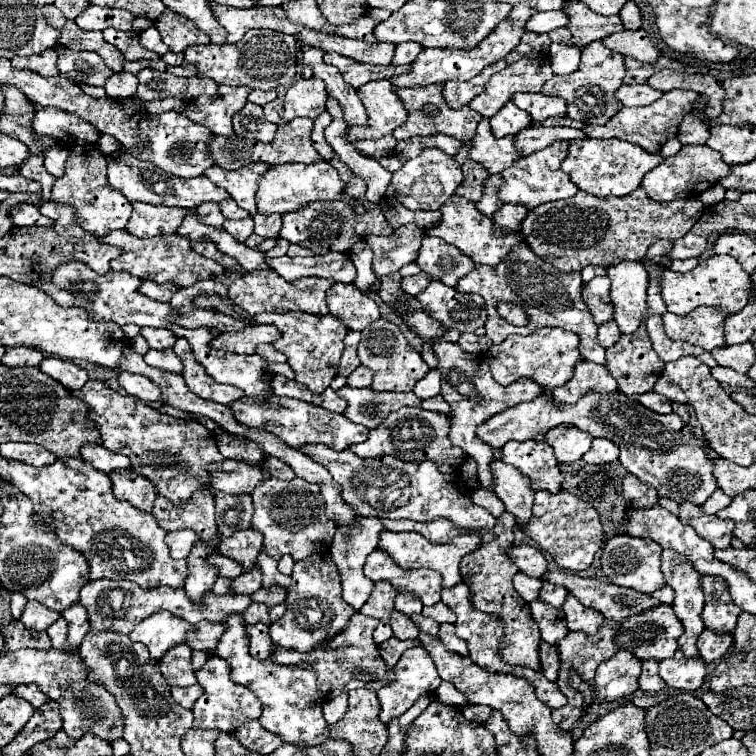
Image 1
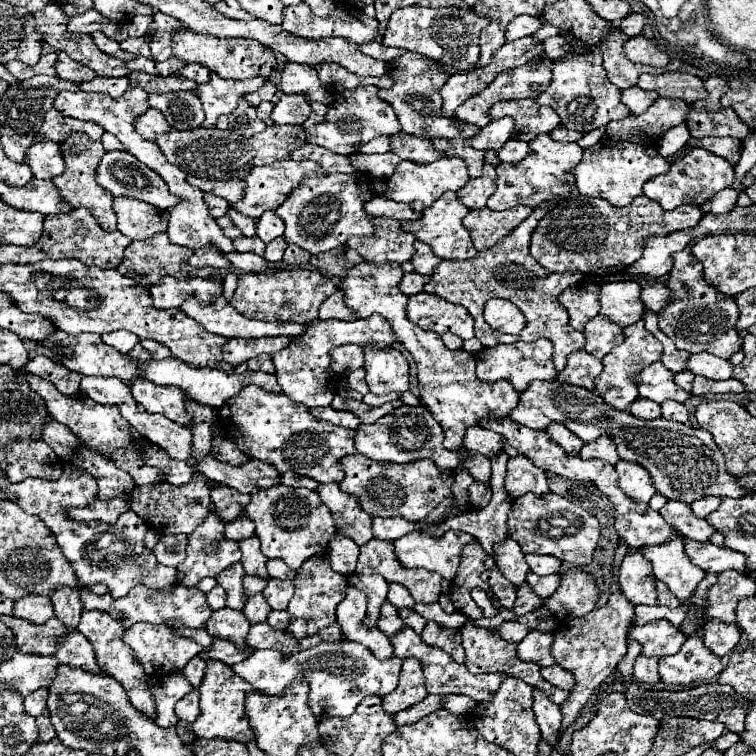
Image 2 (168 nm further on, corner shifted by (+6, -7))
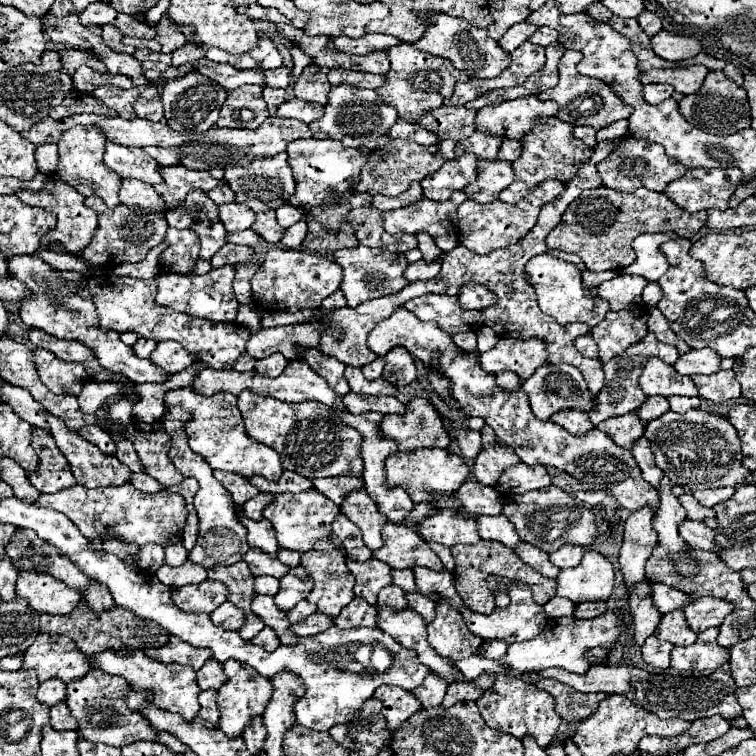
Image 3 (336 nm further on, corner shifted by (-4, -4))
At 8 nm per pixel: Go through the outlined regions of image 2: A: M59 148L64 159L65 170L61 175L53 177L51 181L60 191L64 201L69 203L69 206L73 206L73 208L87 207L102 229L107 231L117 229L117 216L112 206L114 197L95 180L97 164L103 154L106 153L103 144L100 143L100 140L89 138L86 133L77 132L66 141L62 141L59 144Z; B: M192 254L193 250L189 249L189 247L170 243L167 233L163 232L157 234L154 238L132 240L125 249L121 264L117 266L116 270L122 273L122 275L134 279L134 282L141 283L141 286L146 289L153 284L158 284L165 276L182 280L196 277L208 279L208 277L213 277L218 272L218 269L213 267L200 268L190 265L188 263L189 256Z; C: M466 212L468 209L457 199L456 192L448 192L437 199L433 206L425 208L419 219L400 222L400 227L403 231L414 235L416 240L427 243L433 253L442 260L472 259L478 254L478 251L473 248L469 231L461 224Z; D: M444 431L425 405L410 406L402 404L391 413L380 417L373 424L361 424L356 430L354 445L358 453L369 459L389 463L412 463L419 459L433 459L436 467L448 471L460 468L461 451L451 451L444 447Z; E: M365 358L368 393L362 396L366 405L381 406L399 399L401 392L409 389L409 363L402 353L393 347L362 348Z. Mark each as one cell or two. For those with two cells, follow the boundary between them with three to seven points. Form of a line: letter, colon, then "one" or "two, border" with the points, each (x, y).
A: one
B: one
C: one
D: one
E: two, border (369, 391), (375, 394), (385, 392), (400, 393)

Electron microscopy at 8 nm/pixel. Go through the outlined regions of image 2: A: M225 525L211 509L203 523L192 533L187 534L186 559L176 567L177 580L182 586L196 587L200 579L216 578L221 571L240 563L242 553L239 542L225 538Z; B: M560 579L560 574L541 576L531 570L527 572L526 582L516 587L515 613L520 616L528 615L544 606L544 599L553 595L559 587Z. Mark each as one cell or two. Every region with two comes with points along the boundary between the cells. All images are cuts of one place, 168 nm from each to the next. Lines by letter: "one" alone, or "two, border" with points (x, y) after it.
A: one
B: two, border (526, 581), (534, 591), (543, 600)

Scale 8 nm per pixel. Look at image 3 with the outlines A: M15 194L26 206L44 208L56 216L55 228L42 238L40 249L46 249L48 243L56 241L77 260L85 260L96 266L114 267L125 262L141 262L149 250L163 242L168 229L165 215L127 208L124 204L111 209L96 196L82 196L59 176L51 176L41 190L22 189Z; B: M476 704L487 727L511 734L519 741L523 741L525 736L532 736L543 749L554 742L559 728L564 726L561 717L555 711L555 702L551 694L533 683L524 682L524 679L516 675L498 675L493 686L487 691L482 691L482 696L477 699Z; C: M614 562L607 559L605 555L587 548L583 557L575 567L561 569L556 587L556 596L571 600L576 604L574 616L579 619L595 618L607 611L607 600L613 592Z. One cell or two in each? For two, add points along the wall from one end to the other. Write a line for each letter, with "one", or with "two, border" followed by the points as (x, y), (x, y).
A: two, border (86, 197), (84, 201), (95, 213), (97, 225), (88, 243), (77, 252), (71, 254)
B: one
C: two, border (606, 603), (581, 602), (576, 604)

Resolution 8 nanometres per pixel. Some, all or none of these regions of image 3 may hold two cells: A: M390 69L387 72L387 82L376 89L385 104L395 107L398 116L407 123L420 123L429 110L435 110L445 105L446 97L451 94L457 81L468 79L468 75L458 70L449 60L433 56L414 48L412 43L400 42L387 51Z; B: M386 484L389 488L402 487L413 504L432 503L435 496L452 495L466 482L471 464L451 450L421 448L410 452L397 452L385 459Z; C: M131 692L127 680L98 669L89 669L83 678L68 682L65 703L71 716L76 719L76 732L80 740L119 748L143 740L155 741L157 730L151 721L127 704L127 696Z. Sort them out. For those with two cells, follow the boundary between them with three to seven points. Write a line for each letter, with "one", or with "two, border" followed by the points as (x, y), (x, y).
A: one
B: one
C: one

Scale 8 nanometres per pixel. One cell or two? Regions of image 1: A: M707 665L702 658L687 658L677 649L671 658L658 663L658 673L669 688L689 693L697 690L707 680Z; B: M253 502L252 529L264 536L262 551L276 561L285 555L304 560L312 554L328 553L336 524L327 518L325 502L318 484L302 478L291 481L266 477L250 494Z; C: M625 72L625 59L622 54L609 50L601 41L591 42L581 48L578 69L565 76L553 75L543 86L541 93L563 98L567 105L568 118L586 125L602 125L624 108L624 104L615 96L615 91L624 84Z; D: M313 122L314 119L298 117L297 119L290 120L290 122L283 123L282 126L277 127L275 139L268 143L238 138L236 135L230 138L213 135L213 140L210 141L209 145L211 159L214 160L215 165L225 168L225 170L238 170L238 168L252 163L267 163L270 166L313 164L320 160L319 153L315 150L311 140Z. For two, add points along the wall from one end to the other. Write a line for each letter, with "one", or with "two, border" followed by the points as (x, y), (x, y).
A: one
B: one
C: one
D: one

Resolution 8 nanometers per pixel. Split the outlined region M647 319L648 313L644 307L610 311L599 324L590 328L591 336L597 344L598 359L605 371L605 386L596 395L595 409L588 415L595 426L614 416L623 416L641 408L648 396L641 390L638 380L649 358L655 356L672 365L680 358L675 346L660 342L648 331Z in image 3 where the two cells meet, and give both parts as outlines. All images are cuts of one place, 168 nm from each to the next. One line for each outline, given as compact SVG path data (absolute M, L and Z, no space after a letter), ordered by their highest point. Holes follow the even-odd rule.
M644 307L607 312L603 320L590 328L601 363L617 358L629 346L648 333L648 313Z
M648 331L642 340L629 346L617 358L602 363L603 371L605 371L605 386L596 395L595 409L588 415L593 425L597 426L599 423L603 423L604 420L613 418L614 416L623 416L623 414L632 413L634 410L641 408L641 405L647 400L648 396L641 390L638 380L640 373L643 371L644 364L652 356L661 358L661 360L672 365L680 358L679 351L677 351L675 346L660 342L651 331Z

